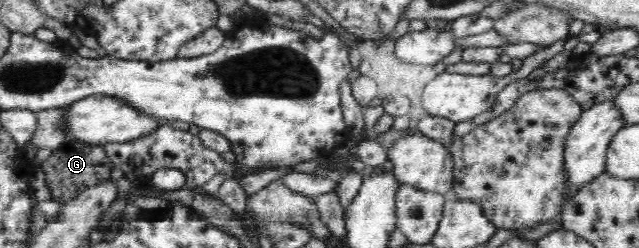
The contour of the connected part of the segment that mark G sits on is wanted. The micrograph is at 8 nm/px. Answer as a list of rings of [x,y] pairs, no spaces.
[[[66,139],[59,148],[55,148],[51,156],[42,160],[49,196],[62,205],[75,199],[87,187],[100,183],[111,177],[111,162],[107,159],[103,146],[95,146],[73,139]]]

